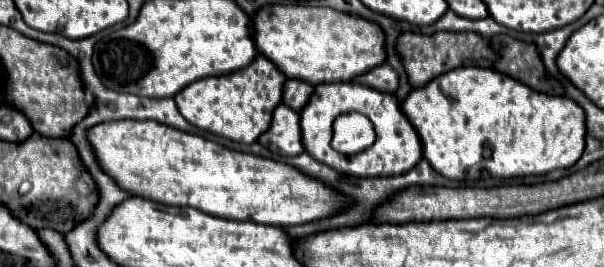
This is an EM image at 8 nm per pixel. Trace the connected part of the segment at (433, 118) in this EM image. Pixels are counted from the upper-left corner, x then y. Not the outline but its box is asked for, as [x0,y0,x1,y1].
[401,67,585,179]

